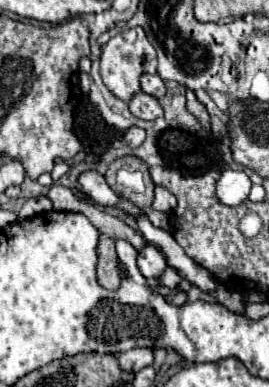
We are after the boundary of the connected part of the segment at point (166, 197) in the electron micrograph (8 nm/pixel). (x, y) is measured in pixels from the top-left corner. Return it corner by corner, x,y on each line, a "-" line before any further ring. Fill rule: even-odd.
156,187
156,193
154,193
154,203
152,203
154,209
158,211
164,211
164,213
172,213
176,209
176,197
174,193
170,193
166,187

